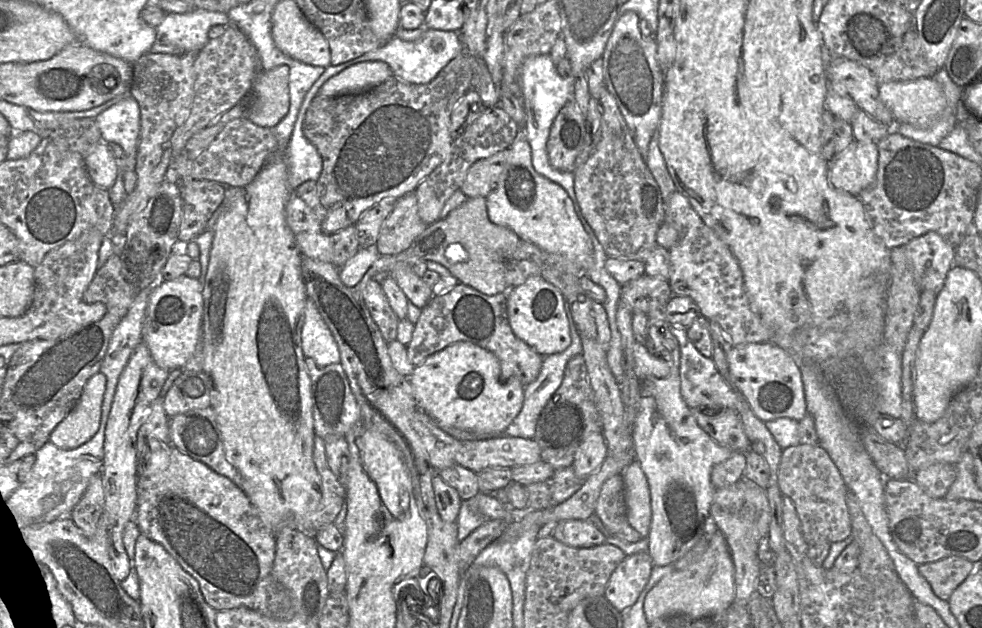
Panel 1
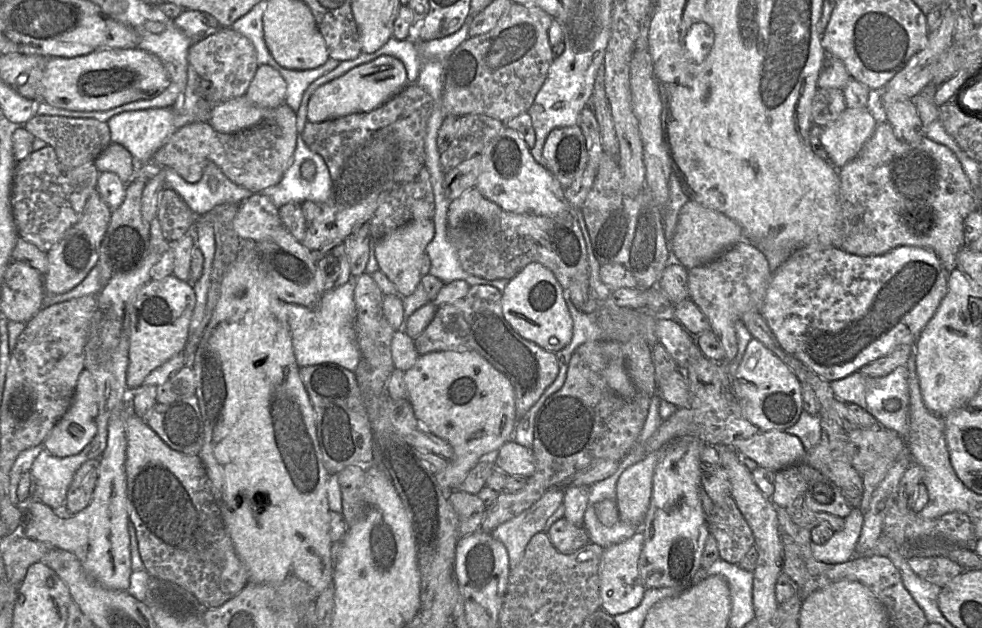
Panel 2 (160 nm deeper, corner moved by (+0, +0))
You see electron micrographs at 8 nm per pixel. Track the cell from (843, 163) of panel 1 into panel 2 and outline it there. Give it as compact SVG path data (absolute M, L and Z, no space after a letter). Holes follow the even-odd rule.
M847 107L835 121L821 127L820 140L828 161L839 169L856 157L879 121L868 108Z

